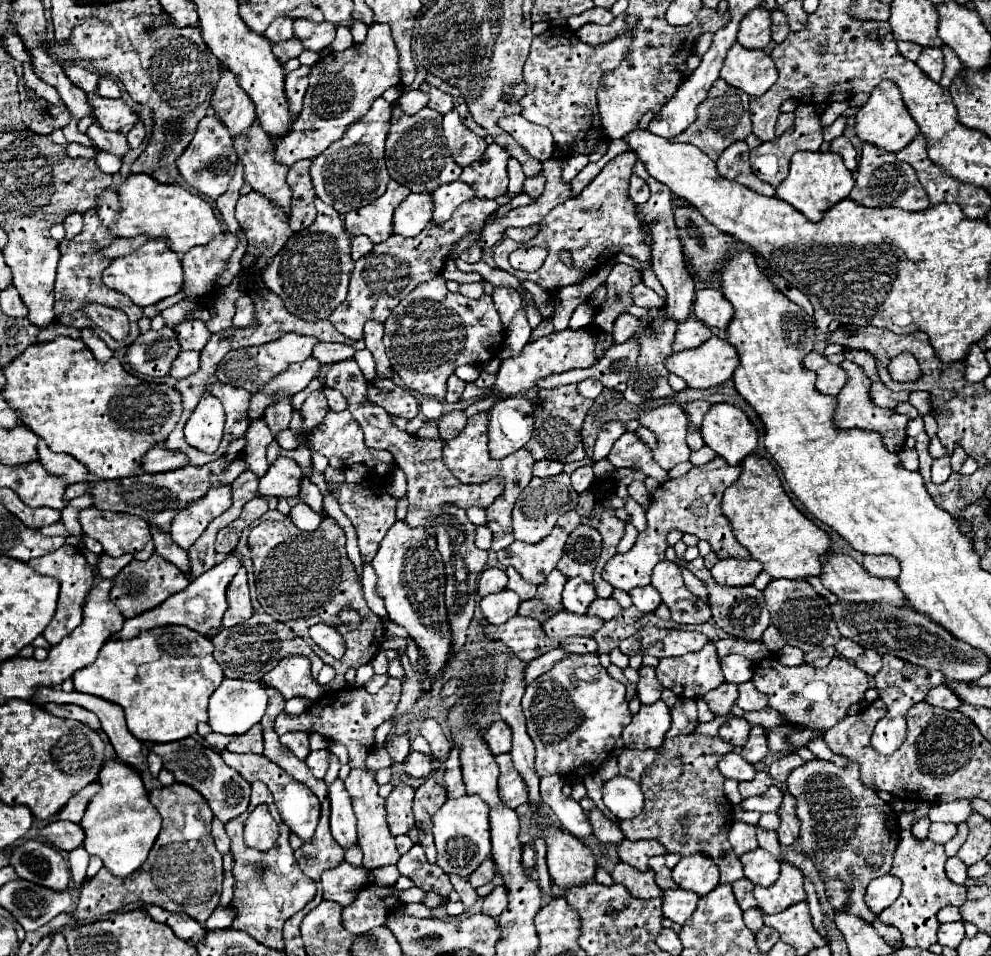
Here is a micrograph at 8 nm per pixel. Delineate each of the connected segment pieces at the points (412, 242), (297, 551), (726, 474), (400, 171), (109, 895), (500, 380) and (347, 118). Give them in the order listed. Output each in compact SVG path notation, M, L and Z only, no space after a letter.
M474 198L464 202L464 206L460 206L460 210L456 210L456 214L452 214L452 218L442 224L430 222L420 234L412 238L392 234L386 242L376 244L372 252L356 260L354 270L350 274L348 296L330 314L330 322L334 324L334 328L352 340L358 340L362 338L362 326L366 320L386 322L392 308L400 302L400 298L404 298L404 294L408 294L408 290L414 290L416 284L432 280L436 274L440 274L444 266L444 254L448 254L448 246L452 246L456 238L468 234L468 230L480 228L484 218L488 218L488 214L492 214L492 210L496 208L496 200Z
M288 516L282 522L260 522L256 528L252 528L248 542L252 548L258 602L272 618L284 622L288 628L292 628L296 636L304 638L312 648L316 648L316 644L308 636L310 626L318 622L336 624L336 610L340 610L344 604L356 606L360 614L364 614L364 626L356 630L356 636L344 636L348 644L354 644L354 652L348 652L348 656L344 656L342 660L334 660L330 656L324 658L324 662L336 670L336 678L326 686L326 690L342 688L344 672L348 668L360 668L362 664L368 664L380 652L384 640L382 618L378 618L366 606L362 578L356 574L356 566L346 556L344 530L334 518L324 516L314 532L304 532L296 528Z
M716 456L712 462L704 466L694 466L688 476L666 480L664 484L660 484L656 492L650 494L650 502L646 508L646 522L648 522L646 530L638 534L634 546L626 554L616 554L612 556L610 562L606 562L602 570L602 578L610 582L614 588L622 588L626 592L630 592L636 586L650 584L652 568L660 560L664 560L664 550L668 548L666 536L670 530L690 532L702 540L708 540L712 550L718 554L718 558L728 558L728 556L750 558L748 550L736 540L732 524L722 514L722 508L720 508L724 490L736 482L740 472L742 472L740 466L730 466L726 464L724 458Z
M396 104L392 110L392 126L386 138L386 166L390 178L412 192L434 192L436 186L458 180L462 168L448 154L448 144L444 142L442 132L442 114L432 108L422 108L414 116L406 116Z
M174 782L170 788L152 790L150 802L162 816L162 830L140 870L120 882L102 868L94 878L82 884L76 912L56 916L46 924L46 930L56 932L72 920L84 924L104 920L108 914L120 912L130 904L154 904L170 912L186 912L200 924L212 914L212 910L218 906L222 890L222 854L216 850L210 836L212 810L196 790L178 782Z
M566 328L562 332L552 332L552 334L544 336L544 338L528 342L518 358L504 360L500 370L498 370L498 378L496 378L496 384L492 386L492 392L488 396L484 396L484 398L474 400L464 410L464 414L466 416L474 416L478 412L486 412L496 402L500 402L500 400L504 400L508 396L516 396L516 394L520 394L524 390L536 388L536 382L540 378L548 376L548 374L564 372L564 370L572 370L572 368L590 368L596 362L598 362L598 356L596 356L596 336L590 334L588 328L578 328L578 330Z
M372 24L362 44L344 52L330 52L320 58L310 72L310 86L304 96L304 108L292 130L276 144L276 160L292 166L302 158L316 158L332 142L340 140L346 128L368 112L368 106L390 86L400 84L400 52L394 44L388 24Z

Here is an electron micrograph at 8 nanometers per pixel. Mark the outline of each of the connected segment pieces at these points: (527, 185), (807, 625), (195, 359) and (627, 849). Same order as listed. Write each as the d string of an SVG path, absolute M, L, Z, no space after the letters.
M538 172L536 176L526 178L526 182L524 182L524 192L526 192L526 194L530 194L532 198L538 198L538 196L542 194L542 190L544 190L544 182L546 182L544 174L542 174L542 172Z
M770 580L764 590L764 598L772 624L780 630L780 636L786 644L798 646L802 652L812 652L814 648L826 648L840 642L842 636L838 632L828 600L820 596L806 580Z
M180 352L170 374L174 378L186 378L190 374L194 374L200 366L200 352Z
M624 840L618 844L620 860L642 872L648 870L648 860L658 854L666 854L666 848L656 840Z

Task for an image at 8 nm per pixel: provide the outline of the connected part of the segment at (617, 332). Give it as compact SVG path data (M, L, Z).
M620 314L620 318L616 318L616 326L614 326L614 342L624 342L628 340L632 334L636 334L640 326L640 318L632 316L632 314Z

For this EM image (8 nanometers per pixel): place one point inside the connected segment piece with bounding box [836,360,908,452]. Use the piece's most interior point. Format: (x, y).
(855, 409)

